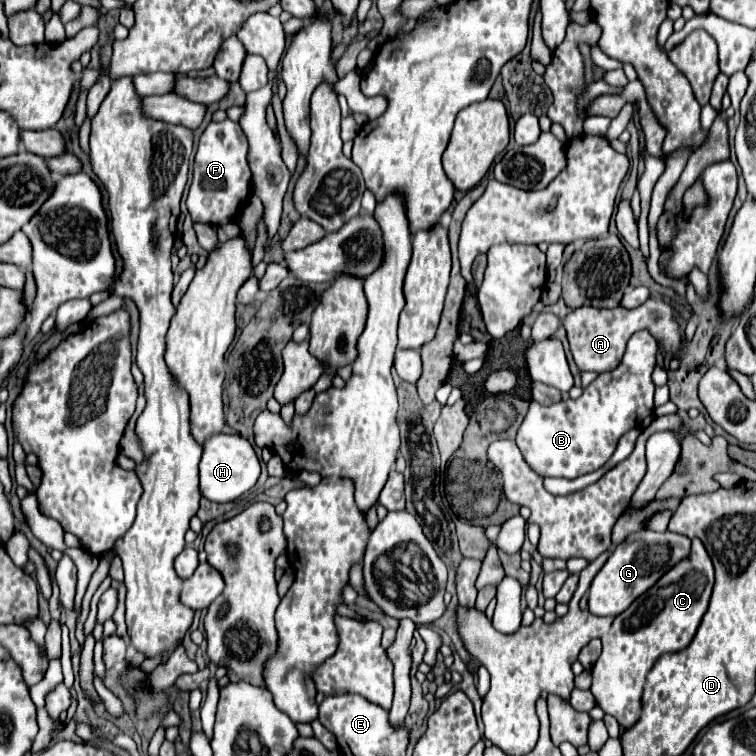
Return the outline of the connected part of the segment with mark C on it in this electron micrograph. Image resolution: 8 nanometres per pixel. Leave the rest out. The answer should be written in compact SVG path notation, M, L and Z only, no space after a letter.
M692 538L688 558L674 564L644 596L638 596L628 610L614 618L612 630L602 636L602 654L592 666L592 694L600 708L614 716L620 726L630 728L642 712L642 688L654 662L666 652L684 650L708 608L714 584L712 560L698 538Z

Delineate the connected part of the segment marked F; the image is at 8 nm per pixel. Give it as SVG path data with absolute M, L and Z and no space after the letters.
M226 119L222 122L210 122L200 136L198 152L194 160L194 180L188 192L188 212L194 222L208 222L220 226L236 220L242 206L250 196L250 168L246 162L248 140L238 122Z

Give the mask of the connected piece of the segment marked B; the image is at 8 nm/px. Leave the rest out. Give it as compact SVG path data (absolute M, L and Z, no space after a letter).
M648 330L634 332L618 368L600 374L584 388L578 400L564 400L550 406L532 400L516 436L516 444L526 462L540 476L568 480L604 466L614 452L616 442L654 410L654 382L650 374L656 366L656 352L658 344Z

